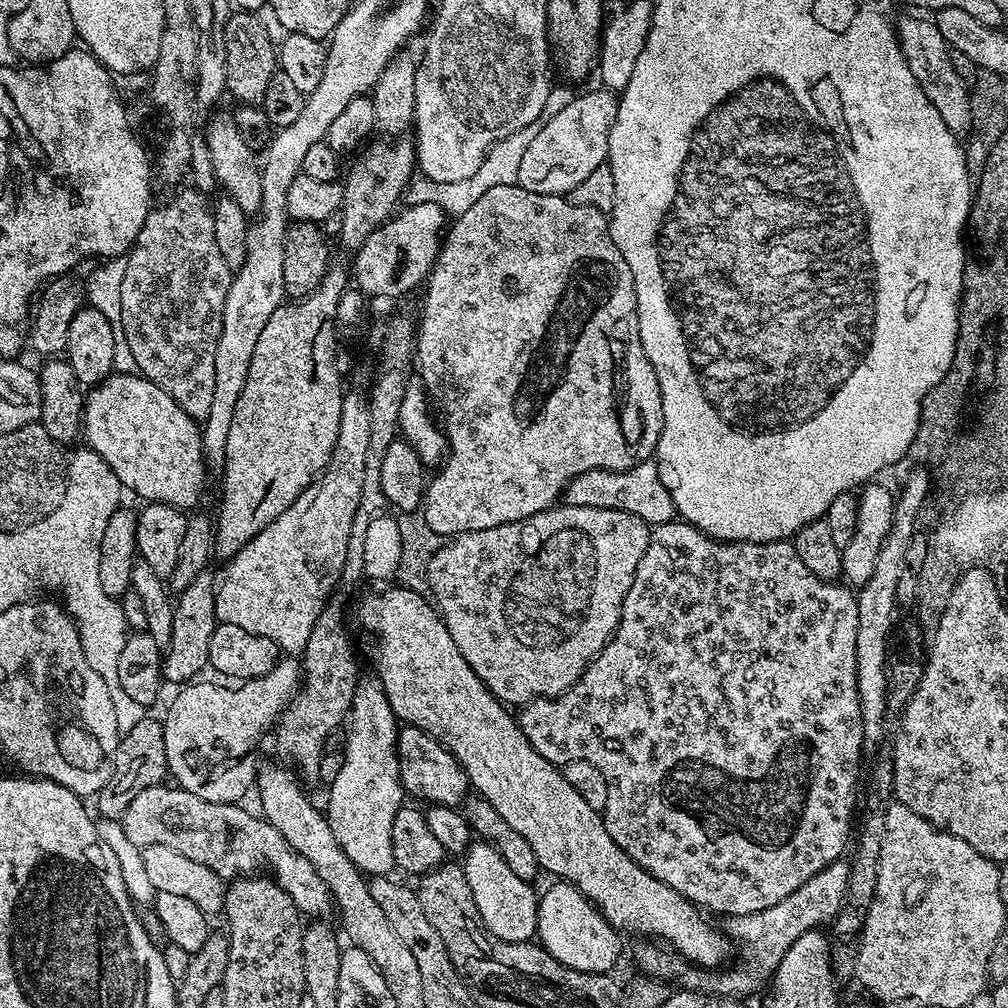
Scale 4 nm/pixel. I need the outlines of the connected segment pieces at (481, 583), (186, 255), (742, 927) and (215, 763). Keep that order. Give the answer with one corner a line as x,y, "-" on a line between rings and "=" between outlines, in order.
553,506
530,518
510,522
506,526
490,526
490,530
464,532
441,543
434,558
430,558
428,592
440,617
444,619
446,630
450,630
450,638
454,638
454,646
462,650
462,658
466,658
470,670
478,674
478,678
496,695
501,704
523,706
532,700
561,696
567,688
574,686
574,682
578,682
580,675
588,669
588,663
603,650
606,642
615,634
622,614
622,602
634,582
634,574
638,570
638,562
642,562
642,554
646,554
649,535
649,525
645,524
642,518
626,514
622,510
=
181,187
178,190
181,191
168,202
149,209
146,222
125,257
127,264
121,287
118,328
134,354
136,372
154,382
154,386
166,390
166,394
170,394
170,398
174,398
192,420
202,422
210,414
214,398
214,354
218,354
226,295
234,272
226,264
216,243
212,211
205,202
205,195
195,187
187,187
=
847,859
835,860
830,866
823,868
810,882
798,886
790,898
782,898
778,906
770,906
770,910
762,910
754,914
729,916
723,921
722,928
729,940
738,949
740,964
733,963
723,970
698,968
688,963
683,956
673,952
667,946
656,942
640,942
636,948
636,964
641,973
656,977
659,980
675,982
684,990
695,990
715,994
721,998
745,998
752,996
760,987
767,985
776,972
778,962
802,938
802,934
817,931
821,926
833,919
844,904
848,894
850,864
=
280,659
274,670
270,670
270,674
266,674
263,680
245,680
235,686
228,686
232,688
223,688
220,684
211,684
210,681
201,679
199,682
189,682
177,691
180,693
173,698
168,713
162,717
162,725
168,771
179,787
215,804
235,804
243,801
247,792
253,791
258,767
256,743
263,738
268,727
269,731
277,723
280,713
300,690
302,668
297,661
295,664
292,660
295,659

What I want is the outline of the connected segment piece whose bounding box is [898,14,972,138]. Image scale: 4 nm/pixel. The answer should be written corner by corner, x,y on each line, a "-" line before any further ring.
908,14
904,21
899,21
898,35
900,49
910,66
910,74
918,78
918,86
922,86
922,94
930,98
930,106
938,110
942,122
946,122
946,130
958,138
967,137
972,130
972,119
968,109
969,85
965,84
956,68
956,61
950,51
946,39
939,33
935,19
925,18
920,14

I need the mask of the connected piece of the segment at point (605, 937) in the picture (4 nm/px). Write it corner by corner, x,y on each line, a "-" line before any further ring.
552,882
552,885
545,892
542,892
538,900
536,936
540,947
548,951
558,962
562,962
562,966
566,966
570,970
608,974
613,971
612,967
620,960
621,933
612,928
608,919
572,884

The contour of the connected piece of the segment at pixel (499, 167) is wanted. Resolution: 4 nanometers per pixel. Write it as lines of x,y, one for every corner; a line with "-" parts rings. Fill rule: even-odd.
566,84
553,85
552,90
546,103
542,106
542,112
538,118
530,122
529,126
524,126
520,130
514,131
513,134
507,135
506,138
500,139
498,143
484,156
484,160
477,173
472,174
470,178
464,178
460,182
436,183
427,178
420,178
413,181
409,185
408,190
404,195
404,200
407,205
420,205
422,202
434,202
440,209
445,212
445,215
450,218
461,216
466,211
470,210
474,203
478,202
482,195
486,194
491,187
506,186
517,184
519,165
522,163
523,155
526,154
527,148
531,142
535,140
536,135
554,118
555,115
563,111
570,102
573,101
575,91

